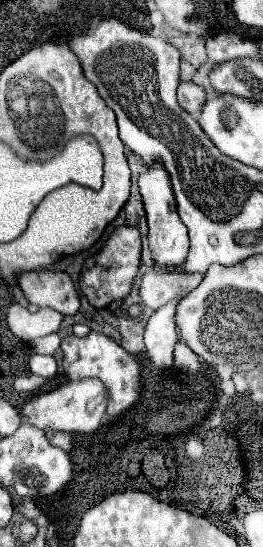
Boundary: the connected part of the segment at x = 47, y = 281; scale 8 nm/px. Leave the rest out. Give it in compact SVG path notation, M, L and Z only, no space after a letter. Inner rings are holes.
M22 271L18 273L18 287L28 303L56 309L62 315L74 315L80 307L78 291L64 271Z

